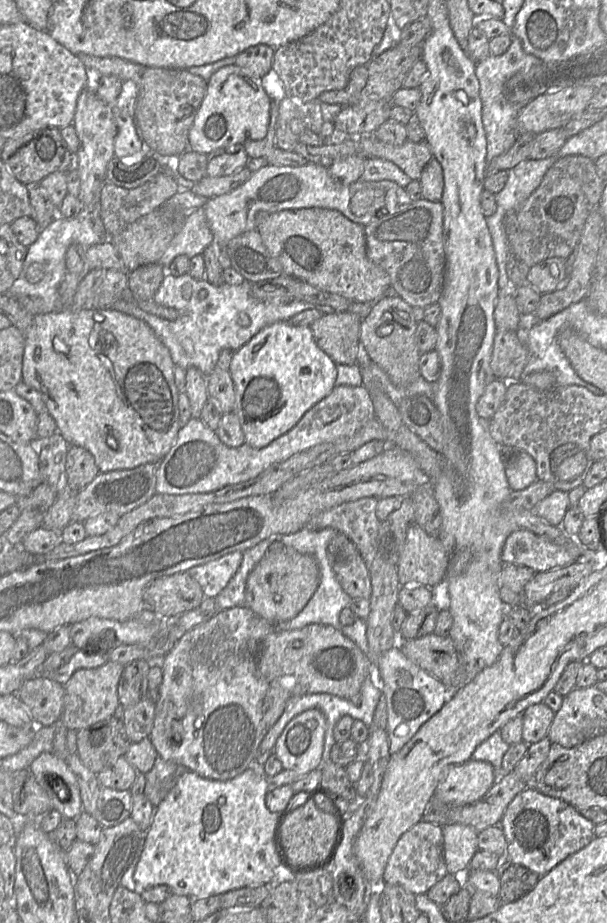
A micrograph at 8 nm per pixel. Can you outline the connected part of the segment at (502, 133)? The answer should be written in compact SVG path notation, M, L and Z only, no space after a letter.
M513 37L510 47L501 55L488 56L476 63L475 72L480 85L482 101L482 121L487 138L487 163L506 152L517 140L519 134L516 128L516 119L523 106L510 103L504 94L504 85L513 75L529 71L533 66L543 61L532 54L528 54L522 47L521 40Z

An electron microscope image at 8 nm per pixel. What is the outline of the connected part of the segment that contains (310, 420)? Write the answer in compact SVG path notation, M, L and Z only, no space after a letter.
M363 385L335 386L328 396L308 410L292 429L263 448L253 448L246 443L239 447L228 447L200 418L192 417L181 427L172 448L158 463L156 493L209 493L227 485L246 482L295 454L321 443L353 435L373 418L375 413L370 393Z

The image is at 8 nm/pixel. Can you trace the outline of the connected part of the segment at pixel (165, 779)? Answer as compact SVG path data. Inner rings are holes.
M157 756L152 769L145 774L144 796L157 807L187 771L185 766Z

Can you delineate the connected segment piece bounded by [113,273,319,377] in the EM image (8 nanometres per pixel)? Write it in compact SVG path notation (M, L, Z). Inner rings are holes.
M188 273L178 277L166 274L153 300L162 306L176 309L180 315L176 320L167 320L149 314L130 301L119 301L113 309L146 322L168 348L175 366L185 370L196 367L208 377L216 367L220 353L224 349L235 352L266 326L289 321L293 316L315 309L315 306L319 305L303 301L275 305L254 297L253 288L254 285L247 281L236 286L225 283L213 285L206 279L196 280ZM185 284L190 284L192 287L190 299L182 296L182 287Z

